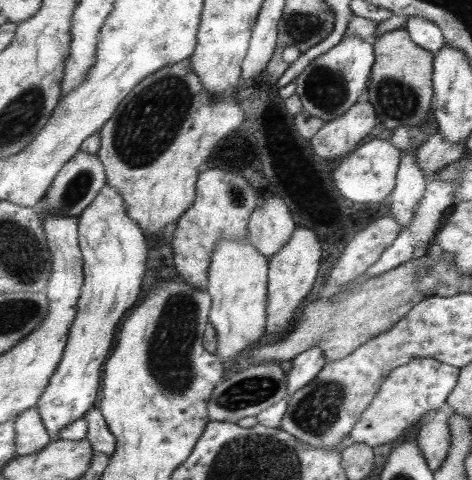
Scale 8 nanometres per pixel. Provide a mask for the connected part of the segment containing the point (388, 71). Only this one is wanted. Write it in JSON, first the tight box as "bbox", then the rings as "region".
{"bbox":[368,28,434,131],"region":[[[404,28],[390,30],[374,41],[374,63],[368,80],[369,102],[386,131],[398,126],[416,128],[425,122],[427,112],[432,108],[434,54],[417,46]]]}

